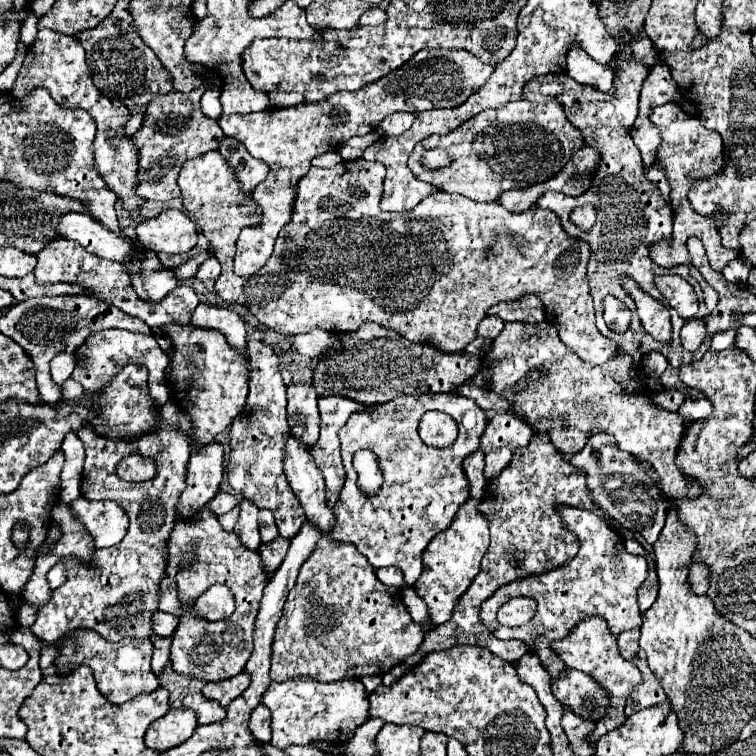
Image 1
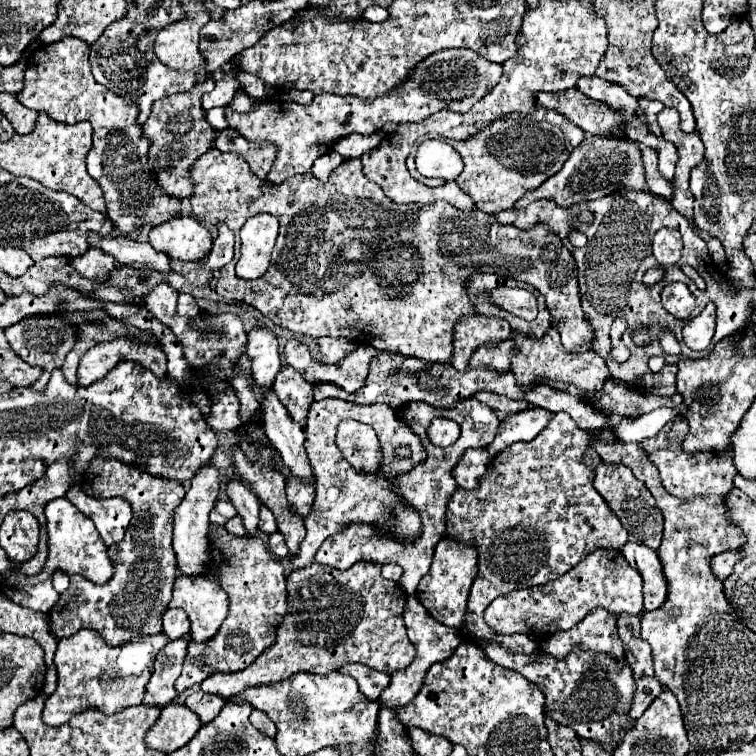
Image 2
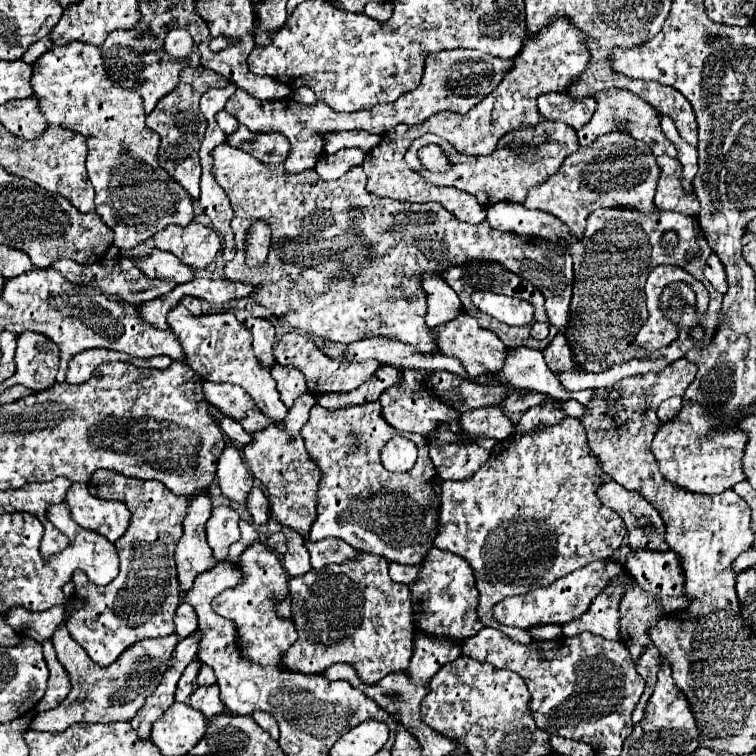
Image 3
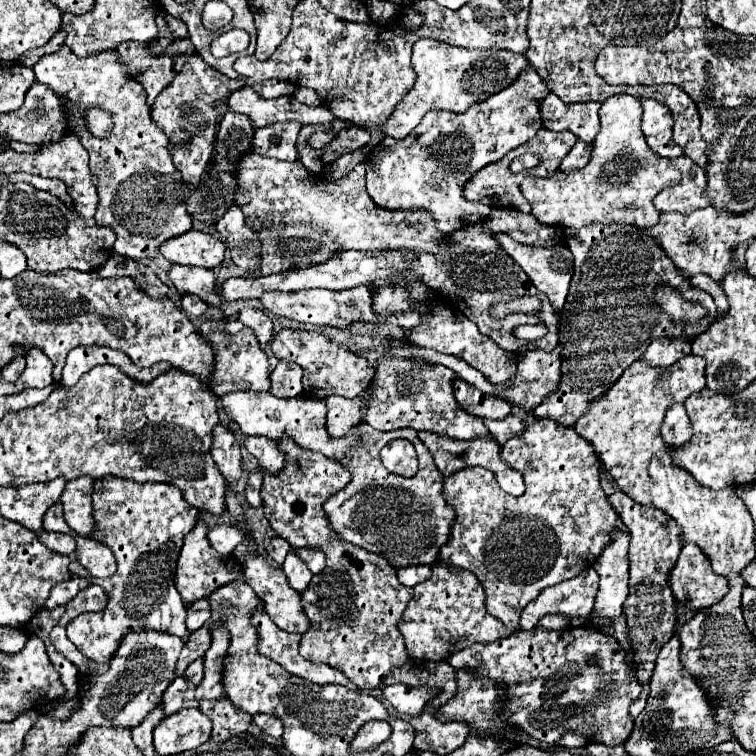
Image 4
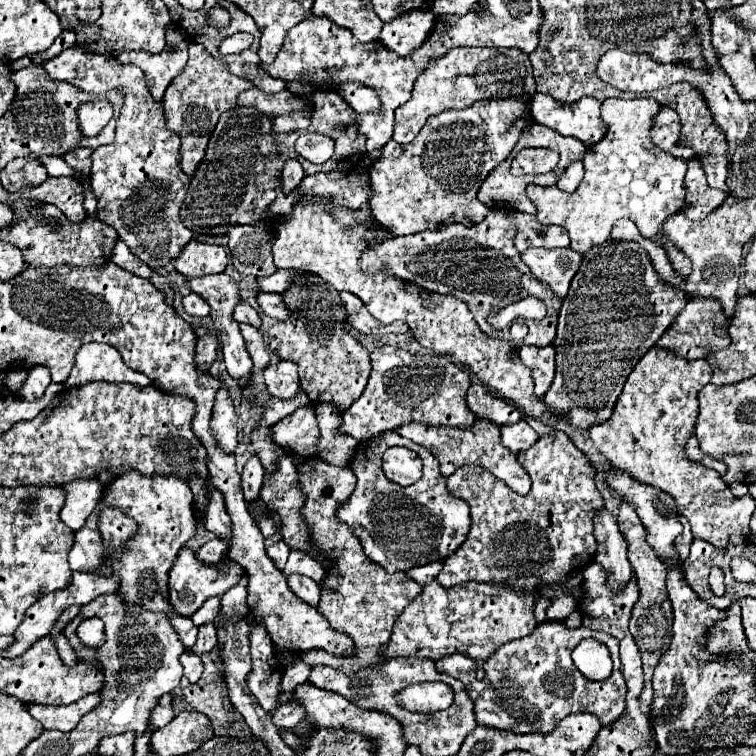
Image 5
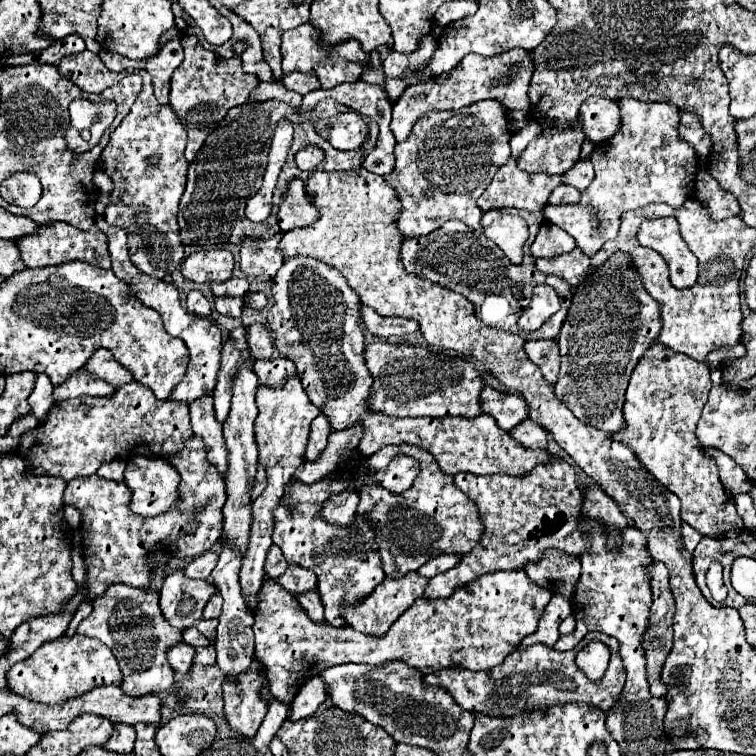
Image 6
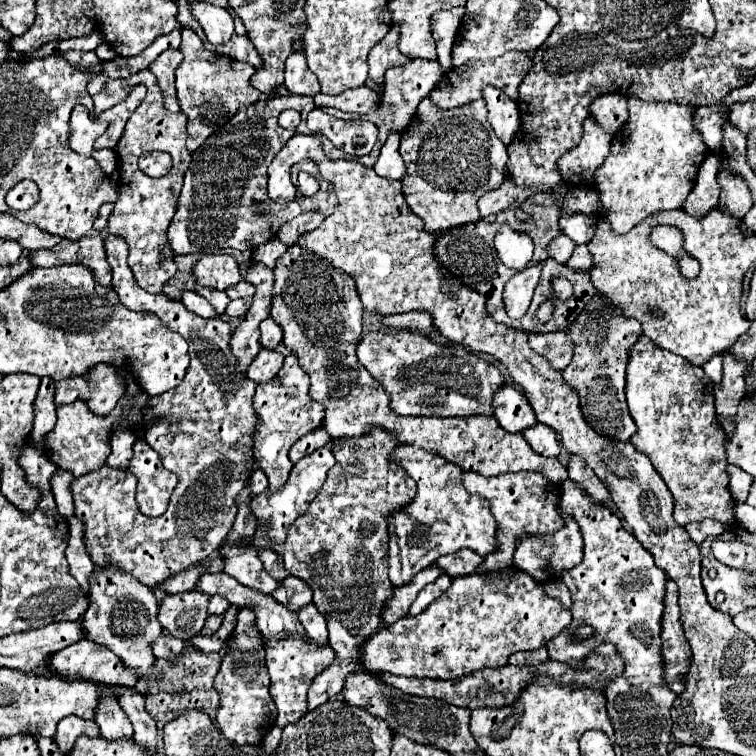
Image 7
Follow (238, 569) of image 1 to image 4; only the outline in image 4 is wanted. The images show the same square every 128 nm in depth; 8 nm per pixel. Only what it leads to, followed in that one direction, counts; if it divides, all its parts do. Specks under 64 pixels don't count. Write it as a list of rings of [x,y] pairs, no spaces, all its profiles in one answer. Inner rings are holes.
[[[264,606],[254,608],[250,620],[252,620],[252,624],[254,624],[256,632],[258,632],[258,650],[260,650],[260,654],[266,656],[266,658],[270,658],[270,660],[274,660],[274,662],[278,662],[278,664],[280,664],[282,668],[286,668],[290,674],[300,676],[300,678],[304,678],[304,680],[310,680],[310,682],[314,682],[314,684],[322,684],[322,686],[324,686],[324,684],[342,684],[342,686],[346,686],[346,688],[350,688],[350,690],[356,688],[356,686],[348,680],[348,676],[344,676],[344,672],[340,672],[338,668],[330,668],[330,666],[324,666],[324,664],[314,666],[314,664],[306,662],[306,660],[298,654],[300,634],[282,632],[282,628],[276,628],[276,624],[272,624],[270,616],[264,612]],[[178,676],[176,680],[172,680],[172,684],[166,688],[166,692],[164,692],[164,712],[166,712],[166,716],[170,716],[170,714],[174,714],[182,708],[186,688],[188,688],[188,684],[186,684],[184,676]]]

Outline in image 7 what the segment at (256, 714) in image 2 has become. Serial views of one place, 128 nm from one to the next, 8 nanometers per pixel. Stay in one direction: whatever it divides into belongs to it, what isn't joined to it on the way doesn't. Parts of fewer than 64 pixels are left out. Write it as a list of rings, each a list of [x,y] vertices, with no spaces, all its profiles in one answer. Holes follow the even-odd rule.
[[[380,428],[358,440],[335,439],[333,454],[336,464],[328,472],[324,486],[310,502],[308,512],[290,526],[286,542],[271,546],[282,555],[286,570],[312,588],[312,602],[326,618],[330,632],[328,642],[336,650],[332,666],[318,674],[308,690],[308,710],[316,710],[320,704],[340,694],[344,678],[360,668],[358,646],[382,626],[380,610],[392,594],[386,562],[386,518],[408,504],[416,492],[416,484],[408,472],[400,466],[388,464],[388,454],[394,446],[396,440]]]

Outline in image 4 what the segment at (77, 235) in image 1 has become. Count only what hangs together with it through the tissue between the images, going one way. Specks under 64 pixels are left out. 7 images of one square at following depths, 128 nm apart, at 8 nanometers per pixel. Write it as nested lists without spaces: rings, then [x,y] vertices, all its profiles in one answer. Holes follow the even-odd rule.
[[[172,264],[168,270],[168,278],[178,288],[178,292],[190,292],[206,300],[208,304],[218,304],[220,296],[216,290],[216,276],[210,270],[196,268],[196,266],[182,266]]]

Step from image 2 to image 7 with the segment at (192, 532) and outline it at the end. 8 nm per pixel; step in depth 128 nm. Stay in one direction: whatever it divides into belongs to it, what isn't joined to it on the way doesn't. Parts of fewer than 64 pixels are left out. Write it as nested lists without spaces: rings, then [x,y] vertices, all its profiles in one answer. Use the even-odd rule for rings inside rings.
[[[196,590],[166,594],[166,598],[160,602],[158,620],[166,632],[188,642],[192,636],[200,634],[200,628],[208,618],[208,600],[210,596]]]

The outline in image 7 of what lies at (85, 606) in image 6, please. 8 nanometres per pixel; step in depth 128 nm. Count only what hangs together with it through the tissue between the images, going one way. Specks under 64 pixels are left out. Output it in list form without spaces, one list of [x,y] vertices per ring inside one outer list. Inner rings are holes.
[[[72,516],[68,520],[70,524],[70,542],[66,548],[66,558],[70,564],[70,574],[78,580],[80,588],[84,590],[84,594],[88,594],[88,584],[90,584],[90,576],[94,572],[94,562],[90,560],[86,548],[84,548],[84,526],[80,524],[80,520],[76,520],[76,516]]]

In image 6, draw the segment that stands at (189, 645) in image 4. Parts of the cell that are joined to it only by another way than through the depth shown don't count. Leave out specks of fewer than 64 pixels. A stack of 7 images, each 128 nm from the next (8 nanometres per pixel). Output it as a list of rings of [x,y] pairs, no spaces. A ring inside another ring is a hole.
[[[214,618],[214,620],[198,620],[198,622],[196,622],[196,628],[198,628],[210,642],[214,642],[214,640],[216,640],[216,624],[218,624],[216,618]]]

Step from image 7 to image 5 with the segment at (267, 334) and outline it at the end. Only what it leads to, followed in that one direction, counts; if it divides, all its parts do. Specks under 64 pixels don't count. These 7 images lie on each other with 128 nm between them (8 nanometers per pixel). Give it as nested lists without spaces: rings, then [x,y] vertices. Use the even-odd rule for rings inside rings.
[[[240,324],[240,332],[244,336],[248,354],[250,354],[252,362],[254,362],[252,374],[264,372],[264,368],[268,368],[268,364],[270,364],[270,352],[268,352],[268,348],[264,344],[262,332],[258,328],[252,328],[250,324]]]

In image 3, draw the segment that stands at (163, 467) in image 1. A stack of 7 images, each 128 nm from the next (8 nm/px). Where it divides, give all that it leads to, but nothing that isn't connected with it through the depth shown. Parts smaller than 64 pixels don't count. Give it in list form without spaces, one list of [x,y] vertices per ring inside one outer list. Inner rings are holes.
[[[100,470],[88,482],[92,496],[106,500],[120,500],[132,512],[128,530],[116,540],[120,556],[120,574],[108,586],[96,586],[84,572],[74,572],[72,600],[82,602],[80,608],[68,612],[66,628],[70,636],[86,648],[88,656],[108,666],[120,652],[142,638],[158,638],[174,632],[172,618],[180,604],[180,586],[174,564],[174,546],[182,536],[182,520],[186,514],[188,498],[168,492],[156,480],[132,480],[120,472]]]

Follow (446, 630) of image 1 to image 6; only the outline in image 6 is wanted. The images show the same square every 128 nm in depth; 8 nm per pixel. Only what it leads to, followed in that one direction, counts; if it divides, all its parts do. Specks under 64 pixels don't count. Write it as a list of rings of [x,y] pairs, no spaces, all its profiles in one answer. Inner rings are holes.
[[[552,456],[548,464],[538,464],[528,476],[476,476],[460,472],[454,476],[454,486],[470,496],[478,506],[484,532],[478,546],[460,558],[456,568],[434,576],[426,590],[426,598],[448,598],[458,586],[472,582],[474,578],[496,570],[522,570],[528,562],[536,562],[546,550],[560,550],[570,556],[582,556],[588,552],[588,532],[580,532],[584,492],[578,482],[574,466],[558,456]]]

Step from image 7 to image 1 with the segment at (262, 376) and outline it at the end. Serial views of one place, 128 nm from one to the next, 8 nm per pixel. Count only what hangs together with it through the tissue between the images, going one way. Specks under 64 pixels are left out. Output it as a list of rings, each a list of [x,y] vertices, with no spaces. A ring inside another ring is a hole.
[[[292,384],[288,386],[288,424],[290,434],[308,450],[318,440],[320,430],[320,414],[316,406],[318,394],[308,384]]]

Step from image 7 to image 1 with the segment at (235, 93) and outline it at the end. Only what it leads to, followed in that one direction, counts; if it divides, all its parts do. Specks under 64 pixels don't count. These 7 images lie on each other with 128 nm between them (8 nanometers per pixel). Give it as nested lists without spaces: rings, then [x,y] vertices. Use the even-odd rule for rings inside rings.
[[[196,88],[188,94],[168,92],[164,96],[154,98],[144,114],[144,124],[140,130],[132,136],[132,142],[136,144],[140,152],[138,160],[138,184],[136,194],[140,198],[148,200],[172,200],[180,196],[180,188],[176,186],[178,172],[182,164],[190,158],[202,156],[210,150],[218,150],[220,142],[224,140],[224,132],[220,132],[220,126],[214,118],[208,118],[200,110],[200,96],[204,88]]]

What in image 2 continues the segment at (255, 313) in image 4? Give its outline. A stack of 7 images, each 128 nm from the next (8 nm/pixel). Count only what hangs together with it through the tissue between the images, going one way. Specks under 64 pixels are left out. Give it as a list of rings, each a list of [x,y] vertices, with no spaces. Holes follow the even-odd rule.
[[[254,328],[248,332],[246,352],[252,358],[252,376],[256,384],[268,392],[280,372],[280,354],[276,336],[268,328]]]

